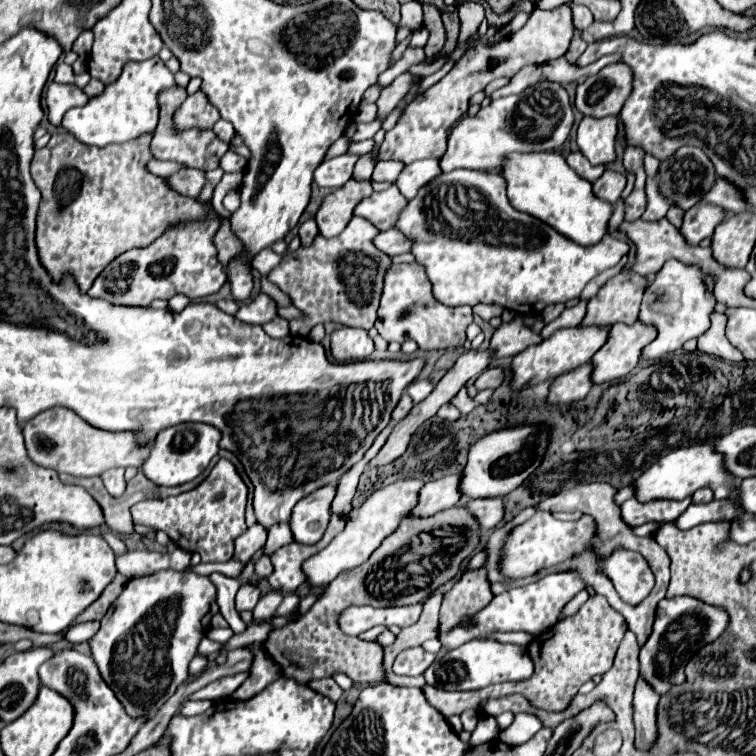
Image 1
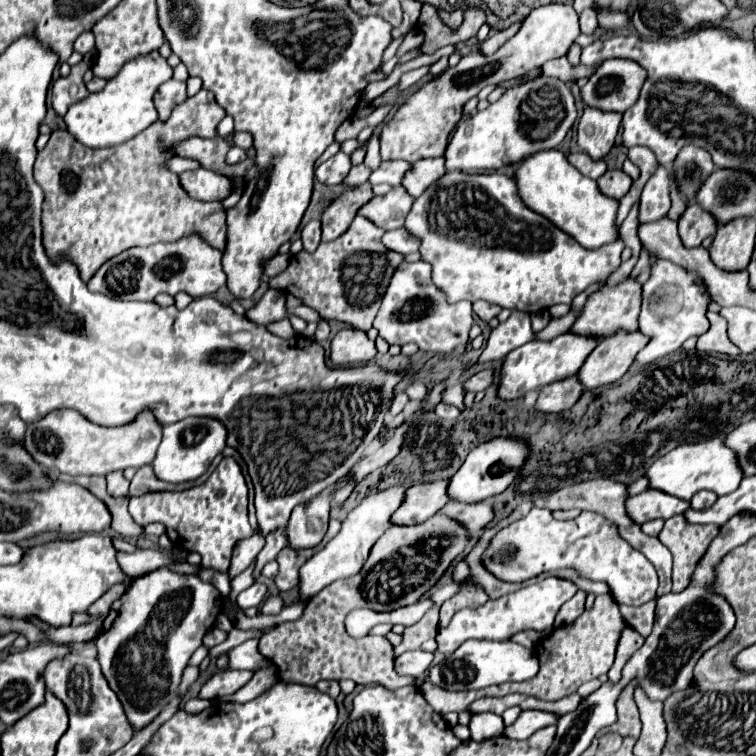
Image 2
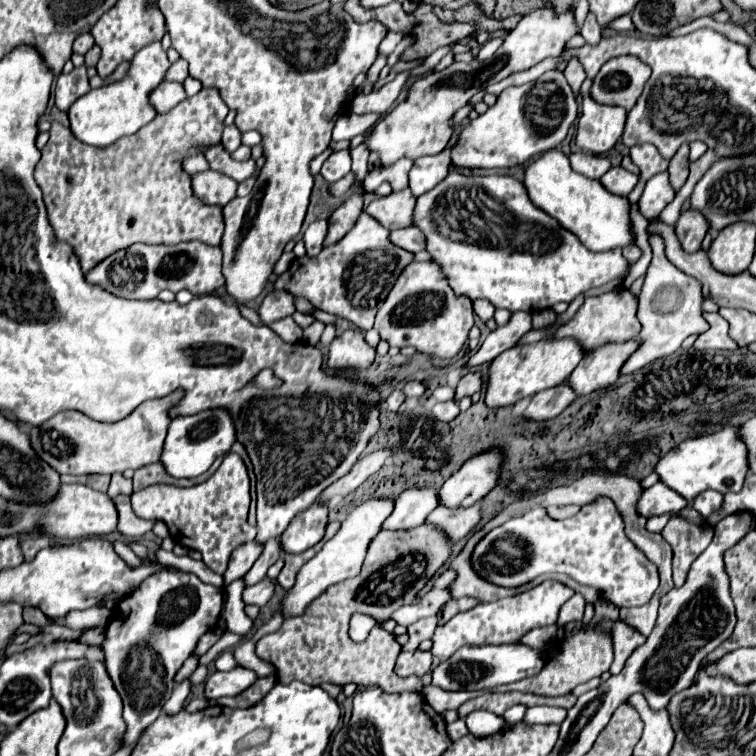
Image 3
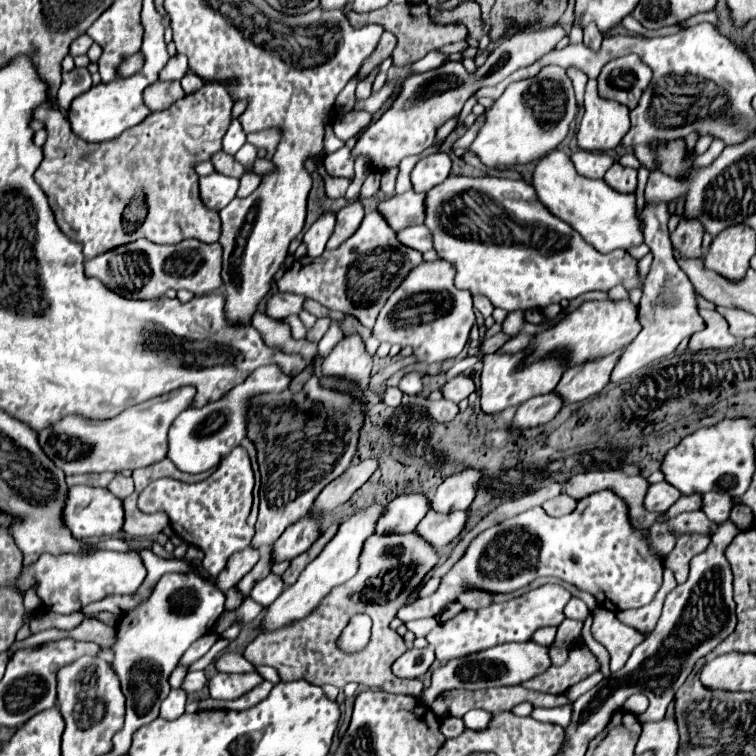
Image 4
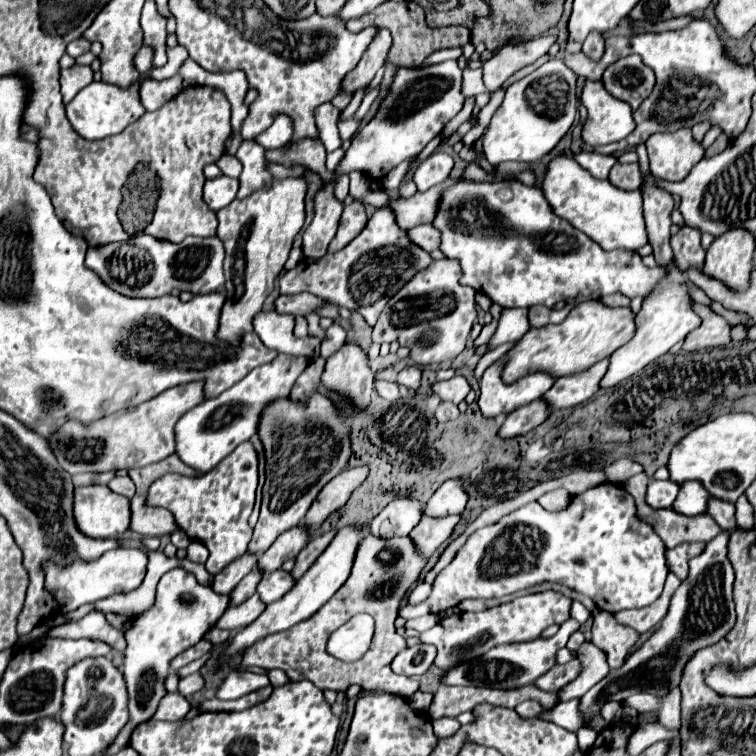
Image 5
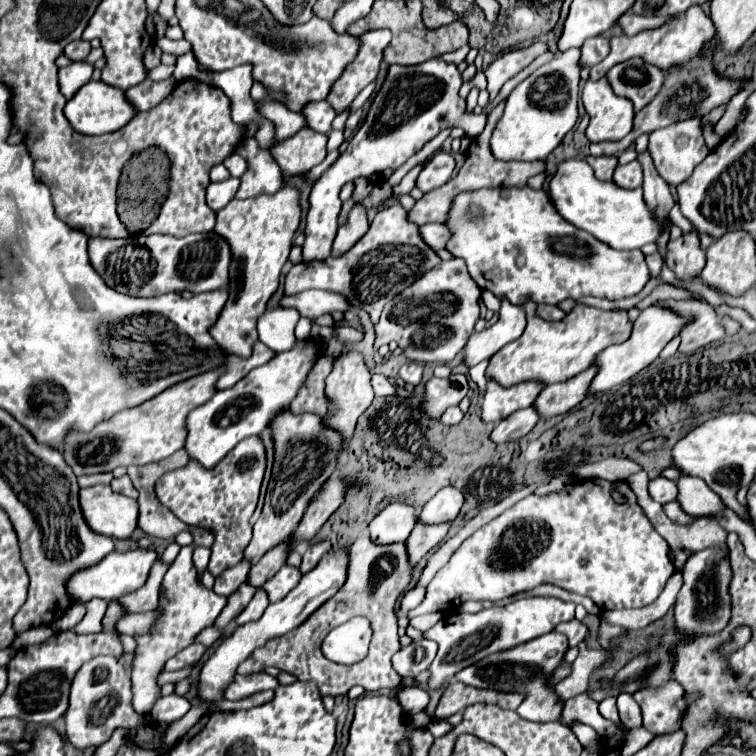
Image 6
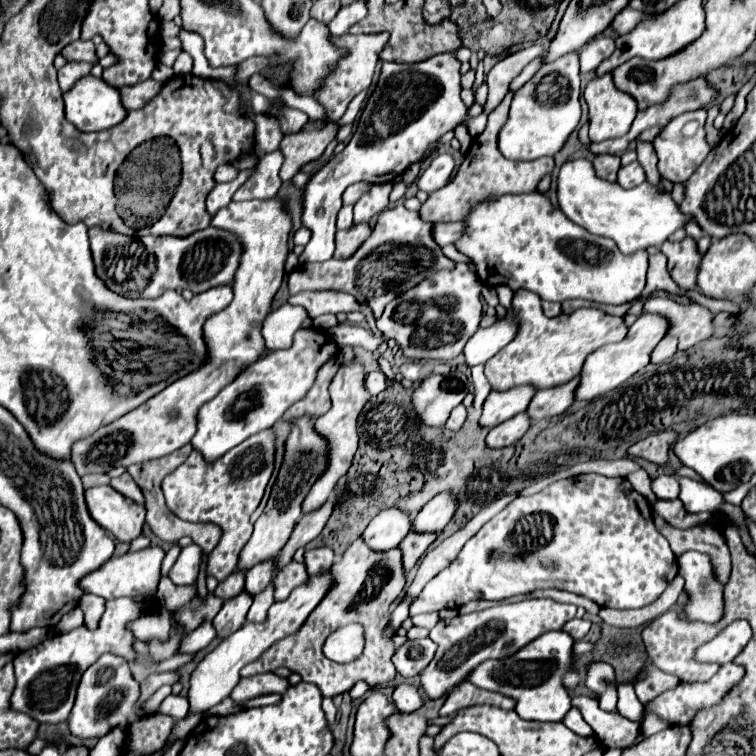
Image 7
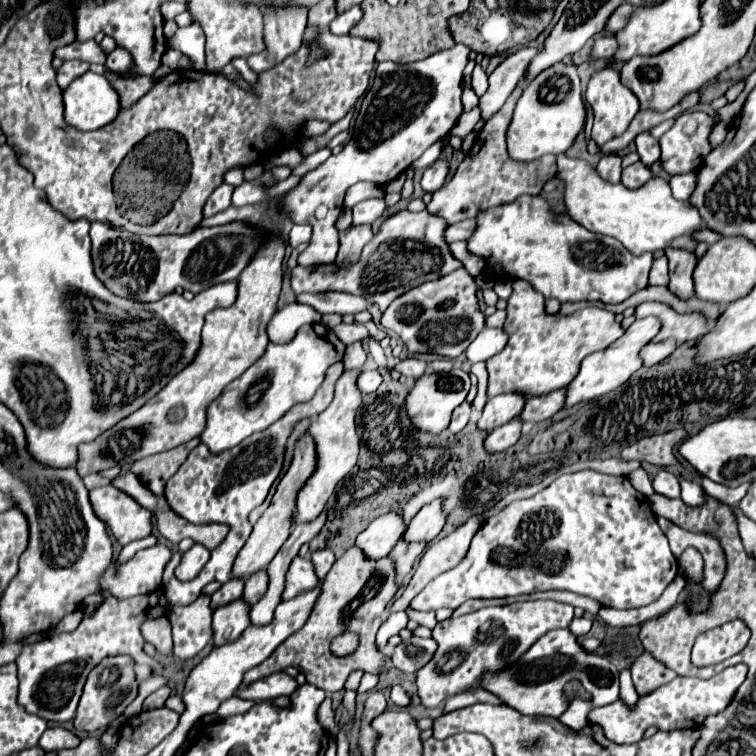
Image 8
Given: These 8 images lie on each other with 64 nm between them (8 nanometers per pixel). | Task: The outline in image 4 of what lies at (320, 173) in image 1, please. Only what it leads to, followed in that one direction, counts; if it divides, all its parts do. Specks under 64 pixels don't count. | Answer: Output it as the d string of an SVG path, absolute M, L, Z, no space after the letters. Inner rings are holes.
M340 148L338 152L328 154L323 163L330 176L354 180L354 158L351 156L350 148Z

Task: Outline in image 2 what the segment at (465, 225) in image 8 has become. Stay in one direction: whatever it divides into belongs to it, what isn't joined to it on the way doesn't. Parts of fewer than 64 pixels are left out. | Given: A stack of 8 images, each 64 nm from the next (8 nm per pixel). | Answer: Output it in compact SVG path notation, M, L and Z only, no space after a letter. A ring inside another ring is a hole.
M398 228L398 230L390 230L382 236L382 242L386 248L400 252L400 254L410 254L410 252L418 252L420 248L420 240L416 240L416 236L412 236L406 228Z

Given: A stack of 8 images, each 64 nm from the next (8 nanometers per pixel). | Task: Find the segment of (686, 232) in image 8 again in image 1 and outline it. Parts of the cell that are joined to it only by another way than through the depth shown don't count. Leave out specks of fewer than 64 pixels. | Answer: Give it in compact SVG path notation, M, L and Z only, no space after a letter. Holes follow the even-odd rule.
M560 152L512 154L504 164L502 176L508 182L508 198L516 210L544 220L570 240L582 246L590 246L608 234L608 220L614 210L612 204L600 200L592 192L592 184L582 176L576 176Z

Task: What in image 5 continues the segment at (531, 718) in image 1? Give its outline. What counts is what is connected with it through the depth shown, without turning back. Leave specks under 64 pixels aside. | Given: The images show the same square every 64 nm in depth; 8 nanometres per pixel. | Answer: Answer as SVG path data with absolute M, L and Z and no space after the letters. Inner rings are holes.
M568 700L568 702L558 702L550 712L544 712L540 716L542 720L554 722L566 730L576 732L580 726L588 724L588 718L584 712L580 712L580 700Z

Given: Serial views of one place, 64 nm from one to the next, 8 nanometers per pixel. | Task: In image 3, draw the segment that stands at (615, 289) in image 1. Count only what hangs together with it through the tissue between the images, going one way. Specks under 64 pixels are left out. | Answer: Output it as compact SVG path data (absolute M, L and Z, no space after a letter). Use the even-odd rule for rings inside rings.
M624 290L622 294L606 292L596 298L586 298L584 304L574 314L574 318L562 324L552 338L554 340L572 338L580 344L584 354L588 354L592 348L598 348L598 344L622 344L624 340L634 340L642 330L636 318L636 310L638 310L638 300L628 290Z

